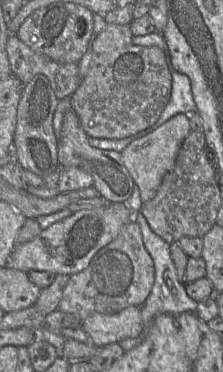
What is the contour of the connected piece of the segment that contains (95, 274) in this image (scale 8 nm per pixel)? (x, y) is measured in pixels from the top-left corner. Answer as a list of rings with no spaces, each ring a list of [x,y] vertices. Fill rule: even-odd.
[[[129,221],[84,270],[69,276],[58,309],[81,320],[93,313],[113,314],[129,306],[141,306],[152,290],[155,266],[144,245],[139,224]]]

